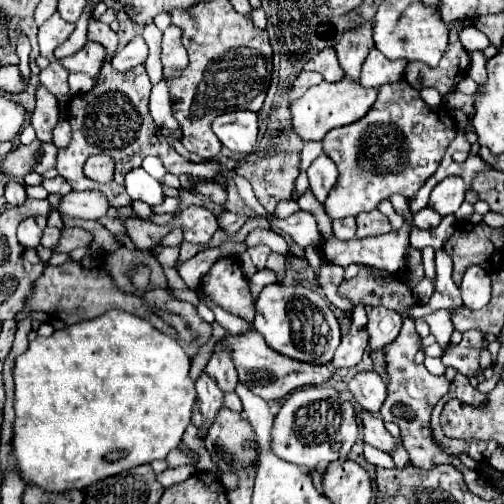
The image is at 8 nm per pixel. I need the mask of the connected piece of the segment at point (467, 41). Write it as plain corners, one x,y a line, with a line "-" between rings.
462,20
462,22
464,22
464,26
462,26
460,32
458,32
458,38
460,38
462,46
464,46
466,50
484,50
484,48
490,44
488,36
486,36
484,32
480,32
480,30
472,24
472,20

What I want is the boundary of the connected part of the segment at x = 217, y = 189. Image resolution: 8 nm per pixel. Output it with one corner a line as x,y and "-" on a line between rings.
198,180
192,184
192,188
194,188
194,192
210,198
212,202
216,202
220,206
226,202
226,190
216,180

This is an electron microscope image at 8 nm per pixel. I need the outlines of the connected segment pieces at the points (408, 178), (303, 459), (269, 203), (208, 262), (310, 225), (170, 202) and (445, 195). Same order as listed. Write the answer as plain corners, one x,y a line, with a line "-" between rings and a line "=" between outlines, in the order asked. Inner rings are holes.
396,82
382,86
374,108
362,120
356,120
346,128
334,128
334,132
328,132
322,140
324,154
338,166
338,182
324,202
326,212
332,220
356,217
378,208
378,204
392,194
412,198
436,172
440,158
456,134
458,128
454,128
448,110
428,106
410,84
-
346,136
354,136
354,140
348,140
-
338,198
344,204
342,210
336,202
=
308,386
294,390
272,424
272,452
296,466
326,468
326,464
344,458
358,438
358,418
352,402
342,400
334,388
=
278,150
256,162
248,162
242,158
238,160
234,172
238,176
244,176
252,184
258,202
266,208
268,214
274,214
278,202
290,200
290,194
294,192
298,164
300,164
298,152
=
210,248
210,250
202,250
198,252
194,258
186,260
180,268
178,268
178,274
182,276
182,280
186,282
188,288
196,290
202,276
208,274
208,270
214,266
214,262
222,256
222,250
220,248
=
300,209
294,216
290,216
290,218
284,220
274,215
265,219
270,225
272,224
272,226
280,228
282,232
286,232
302,248
316,246
318,256
322,256
322,236
320,236
318,226
316,226
316,220
310,212
=
166,198
160,206
154,208
154,214
174,214
178,210
178,198
=
448,176
434,186
428,206
434,208
440,216
454,214
460,208
460,204
464,202
464,194
466,194
466,186
464,186
462,178

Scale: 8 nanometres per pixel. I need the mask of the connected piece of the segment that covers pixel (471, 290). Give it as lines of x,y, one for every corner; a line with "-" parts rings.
470,266
460,284
462,302
470,310
480,310
490,302
490,276
478,266

